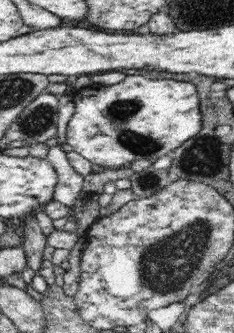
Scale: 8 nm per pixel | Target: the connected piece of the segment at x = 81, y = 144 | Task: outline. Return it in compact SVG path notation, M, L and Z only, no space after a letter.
M126 75L114 85L90 85L73 95L75 112L67 124L66 143L91 161L105 169L120 169L132 161L146 158L153 164L159 157L170 155L173 149L194 137L202 127L199 95L194 84L175 84L166 79L150 79L142 75Z

